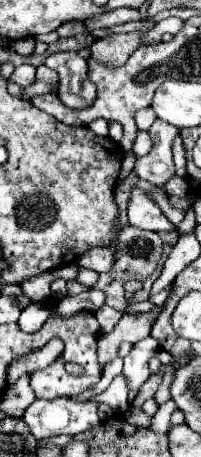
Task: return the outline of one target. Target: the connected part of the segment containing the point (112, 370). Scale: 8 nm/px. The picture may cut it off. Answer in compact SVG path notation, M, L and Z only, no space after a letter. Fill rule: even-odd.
M117 357L105 366L100 381L89 390L81 392L81 394L77 394L77 396L75 396L75 400L79 400L79 402L87 402L91 400L91 398L101 394L109 387L115 376L122 372L122 369L123 359L121 357Z

